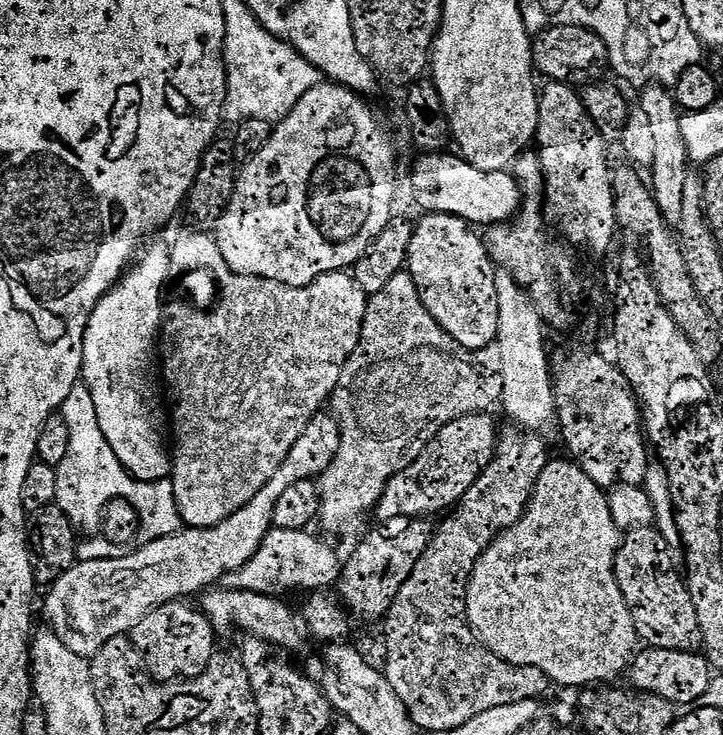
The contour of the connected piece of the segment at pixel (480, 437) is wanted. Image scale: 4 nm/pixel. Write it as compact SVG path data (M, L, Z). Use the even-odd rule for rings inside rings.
M488 414L463 416L447 424L426 450L389 482L375 506L374 516L380 520L396 520L399 516L432 518L435 512L444 514L459 504L497 457L498 433L491 418Z

